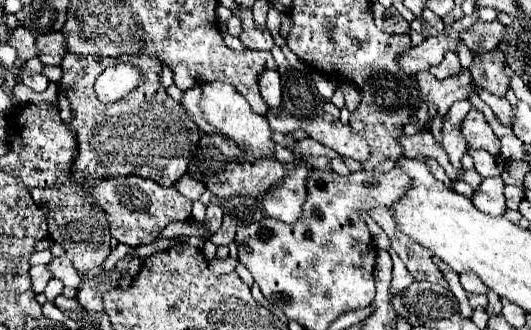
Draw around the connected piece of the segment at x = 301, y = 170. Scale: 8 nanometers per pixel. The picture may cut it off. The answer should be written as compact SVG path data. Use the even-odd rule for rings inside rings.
M276 144L275 158L279 162L289 162L295 168L289 170L289 176L281 182L269 188L267 194L261 196L261 208L265 216L271 216L275 220L293 224L301 218L301 206L307 198L307 168L301 164L295 154L283 146Z

